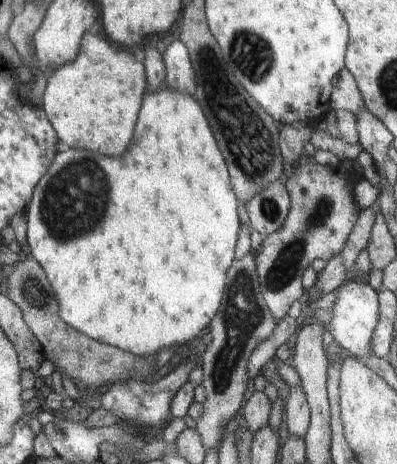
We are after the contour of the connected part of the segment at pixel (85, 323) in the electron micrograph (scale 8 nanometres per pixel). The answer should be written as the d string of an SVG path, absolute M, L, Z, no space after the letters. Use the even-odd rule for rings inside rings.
M166 86L152 94L145 92L136 122L135 138L131 140L127 152L121 158L105 158L100 153L92 151L61 148L61 151L54 157L53 165L49 166L45 176L39 180L32 191L26 217L27 241L31 247L31 256L43 268L55 292L61 321L97 342L111 344L125 352L143 357L156 355L163 348L184 345L207 331L221 307L226 275L235 260L234 255L242 225L237 212L239 203L229 182L225 160L215 144L215 138L211 134L205 114L201 112L201 106L193 97L188 93L171 91ZM49 236L73 236L73 238L71 240L59 238L57 242L55 238L49 238Z

